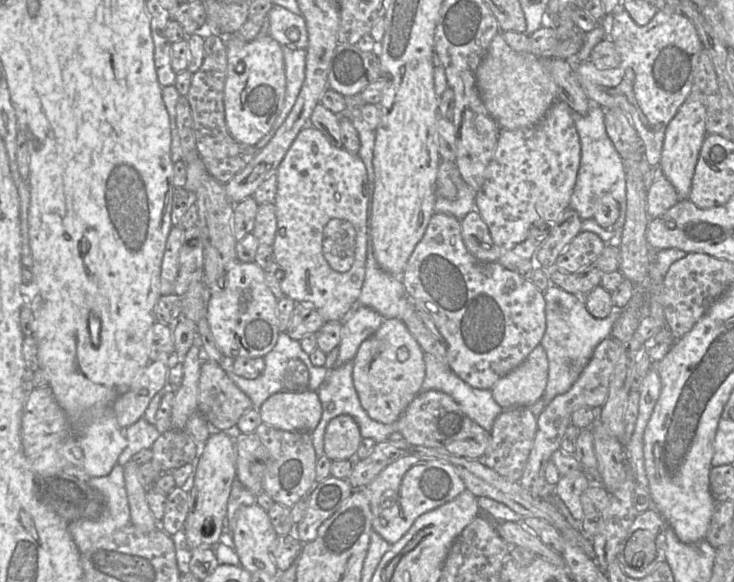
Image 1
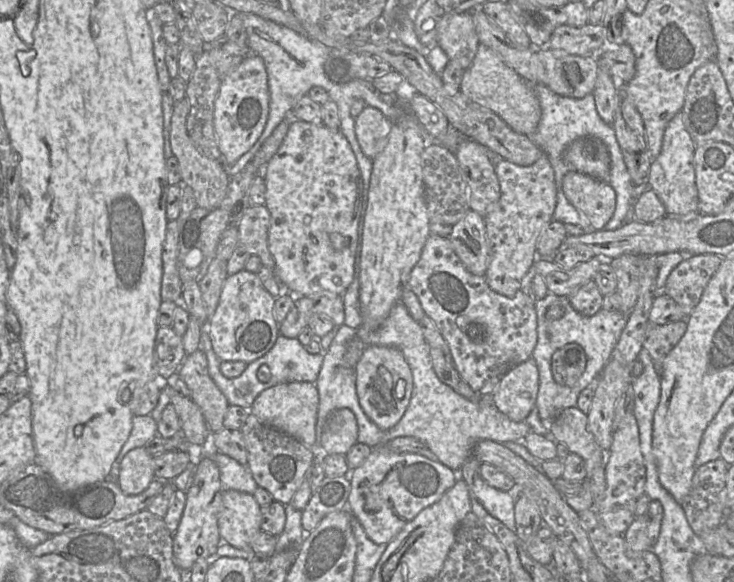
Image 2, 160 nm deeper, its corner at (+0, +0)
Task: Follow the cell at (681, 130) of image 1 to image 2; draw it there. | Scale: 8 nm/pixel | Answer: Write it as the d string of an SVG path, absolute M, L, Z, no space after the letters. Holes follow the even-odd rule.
M681 112L667 124L660 154L652 161L647 186L662 201L666 215L684 216L698 211L698 193L695 184L694 153L696 144L687 131Z

